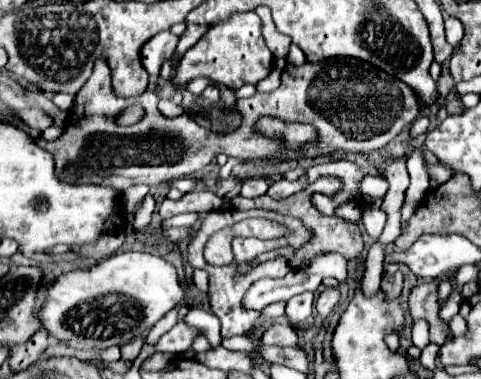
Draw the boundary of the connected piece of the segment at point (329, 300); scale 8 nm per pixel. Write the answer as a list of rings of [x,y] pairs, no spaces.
[[[324,289],[316,301],[316,311],[320,317],[328,317],[336,303],[340,301],[340,291],[338,289]]]

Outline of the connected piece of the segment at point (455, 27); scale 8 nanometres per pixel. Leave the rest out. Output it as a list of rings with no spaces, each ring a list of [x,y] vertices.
[[[446,17],[446,21],[444,21],[444,33],[446,33],[446,41],[450,45],[458,45],[460,37],[464,33],[464,27],[462,27],[462,23],[456,17]]]

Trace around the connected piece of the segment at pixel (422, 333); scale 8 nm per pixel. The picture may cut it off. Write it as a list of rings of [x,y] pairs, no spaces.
[[[419,319],[415,322],[412,329],[413,344],[420,349],[425,348],[429,343],[429,325],[425,319]]]

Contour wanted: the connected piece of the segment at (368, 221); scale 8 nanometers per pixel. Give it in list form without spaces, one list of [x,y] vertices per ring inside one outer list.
[[[368,209],[368,211],[362,211],[362,223],[364,223],[367,233],[373,239],[377,239],[383,232],[384,223],[386,223],[384,211],[380,211],[380,209]]]

